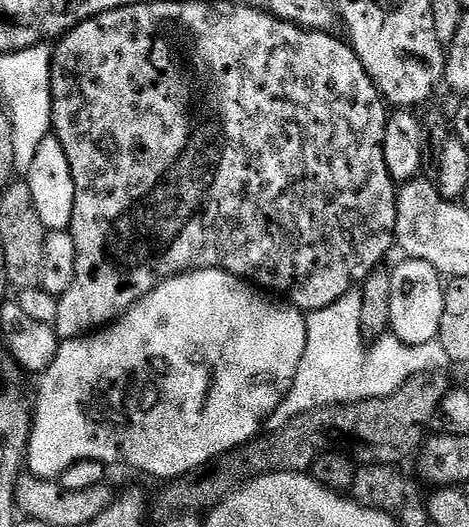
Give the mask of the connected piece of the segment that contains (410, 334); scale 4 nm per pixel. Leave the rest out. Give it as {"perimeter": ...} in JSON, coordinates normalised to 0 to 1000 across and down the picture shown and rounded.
{"perimeter":[[[861,491],[855,497],[855,503],[836,518],[836,543],[827,548],[827,617],[836,622],[829,624],[834,638],[868,655],[917,651],[932,645],[938,636],[938,615],[947,590],[949,535],[942,531],[940,520],[932,518],[925,507],[917,507],[917,499],[876,491]]]}

